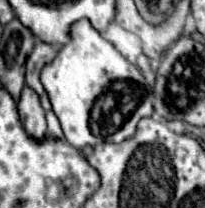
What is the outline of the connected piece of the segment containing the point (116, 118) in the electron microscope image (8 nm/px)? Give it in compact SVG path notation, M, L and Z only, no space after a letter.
M81 19L79 23L75 23L71 41L65 43L53 63L45 65L45 69L41 71L41 83L49 93L53 111L61 121L69 145L81 149L87 145L95 147L99 143L121 143L135 135L139 119L153 115L149 93L145 93L145 99L137 101L137 105L133 105L133 99L129 99L127 103L123 103L121 99L107 99L111 85L123 81L145 85L145 77L139 67L123 57L113 47L113 43L109 43L97 29L93 29L89 19Z

